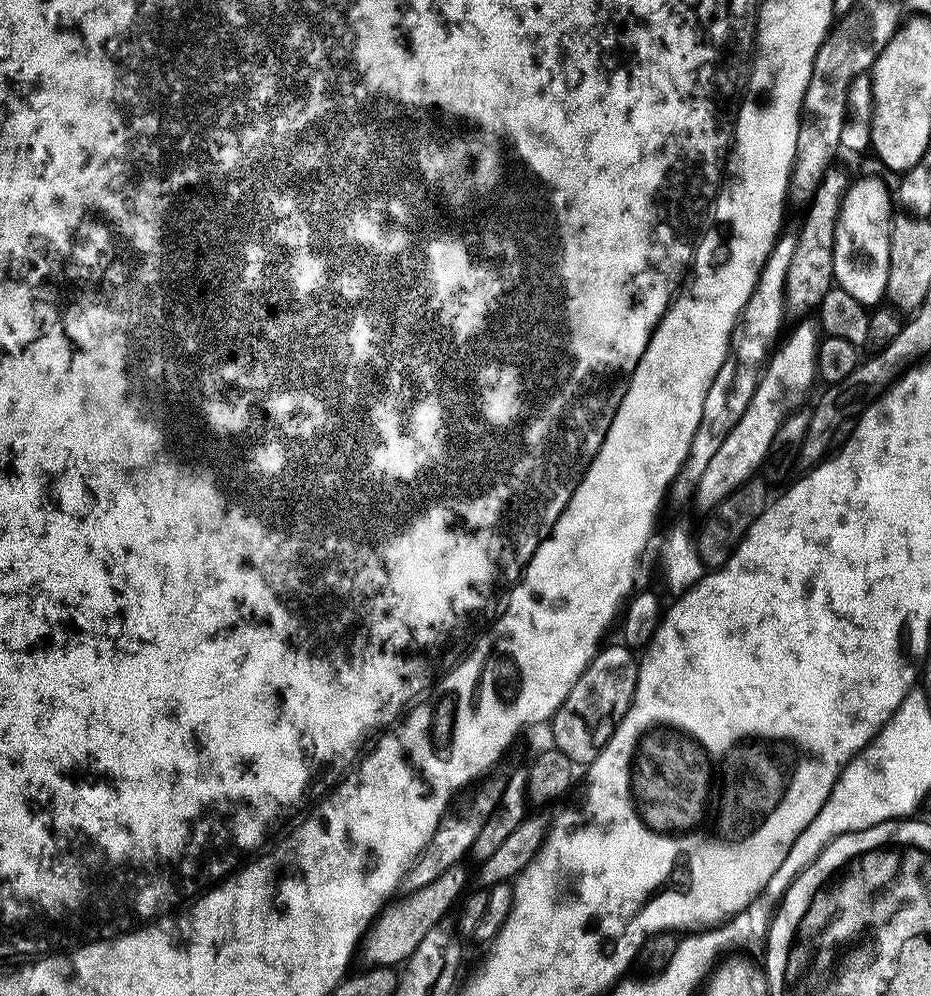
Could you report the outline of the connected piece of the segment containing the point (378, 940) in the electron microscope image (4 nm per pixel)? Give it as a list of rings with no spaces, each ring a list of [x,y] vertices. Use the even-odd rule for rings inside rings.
[[[460,864],[452,866],[430,884],[414,889],[412,892],[403,893],[399,895],[400,898],[398,896],[387,902],[365,932],[358,946],[358,960],[360,959],[364,964],[362,966],[390,968],[403,963],[417,948],[418,943],[422,942],[422,938],[429,930],[441,923],[443,915],[449,910],[452,902],[456,898],[458,900],[465,891],[468,872],[466,874],[462,867],[463,865]],[[369,946],[374,950],[371,954],[368,953]]]

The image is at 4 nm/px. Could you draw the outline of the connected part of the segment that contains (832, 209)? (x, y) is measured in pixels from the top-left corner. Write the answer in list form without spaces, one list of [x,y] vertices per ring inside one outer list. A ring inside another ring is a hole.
[[[828,180],[828,184],[818,184],[804,216],[804,225],[798,229],[799,240],[794,246],[793,258],[786,270],[784,284],[784,307],[789,313],[800,316],[803,312],[815,309],[828,289],[833,287],[834,254],[832,247],[836,241],[836,219],[840,216],[840,204],[844,197],[840,188],[848,191],[850,180]]]

